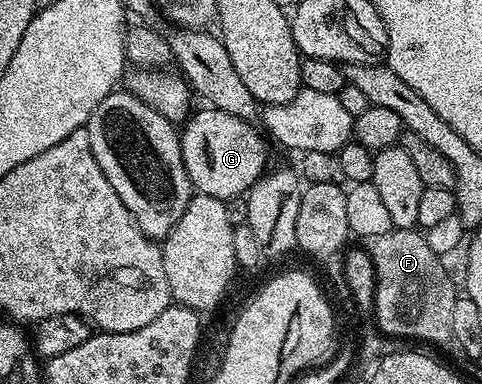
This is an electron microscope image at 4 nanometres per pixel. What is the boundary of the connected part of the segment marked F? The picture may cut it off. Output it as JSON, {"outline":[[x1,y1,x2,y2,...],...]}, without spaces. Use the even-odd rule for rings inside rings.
{"outline":[[417,227,412,228,396,228,388,230,388,234,376,234,372,238,364,241,364,247,368,258,372,258,372,266,376,266,376,290,374,291,373,298,373,313,372,320,375,320,376,328,387,338,394,338,394,336,407,336,410,340,427,340,430,344,435,344,438,348,443,348,444,351,450,352,456,348,456,341,452,334,452,306,456,306,458,297,460,295,459,289,454,289,454,284,448,277,442,273,440,265,440,258,432,250,432,246,428,246,425,235]]}

